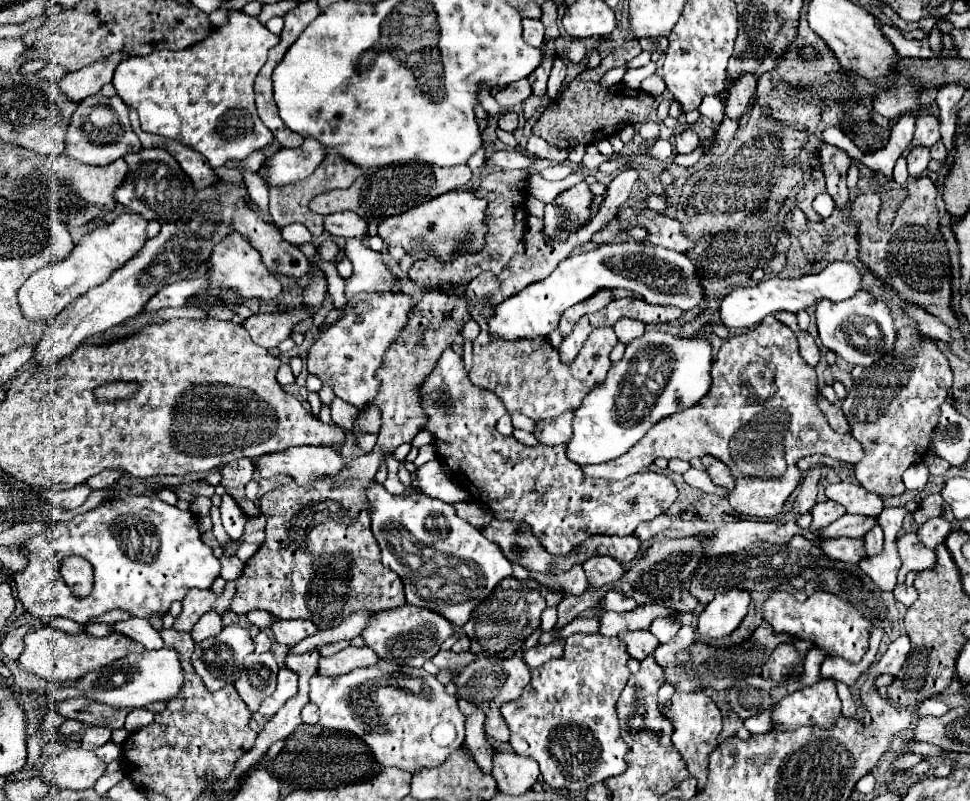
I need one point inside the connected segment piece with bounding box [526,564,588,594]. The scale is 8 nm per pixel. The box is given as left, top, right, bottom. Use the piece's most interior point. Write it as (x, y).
(574, 580)

